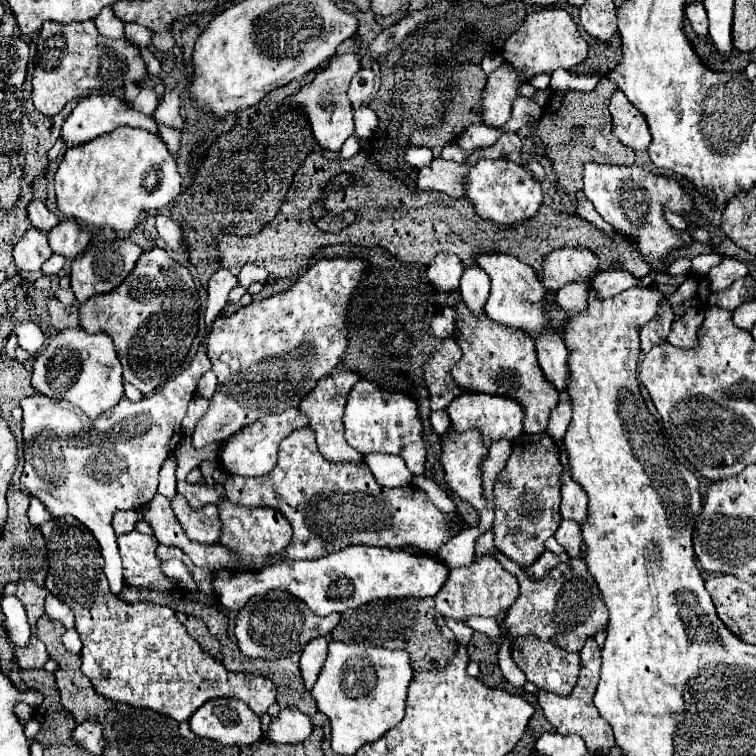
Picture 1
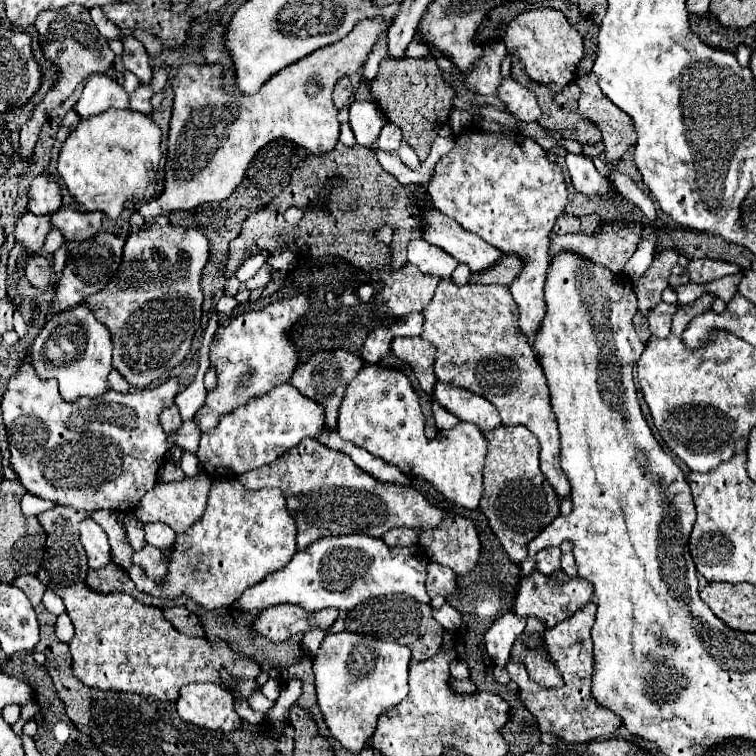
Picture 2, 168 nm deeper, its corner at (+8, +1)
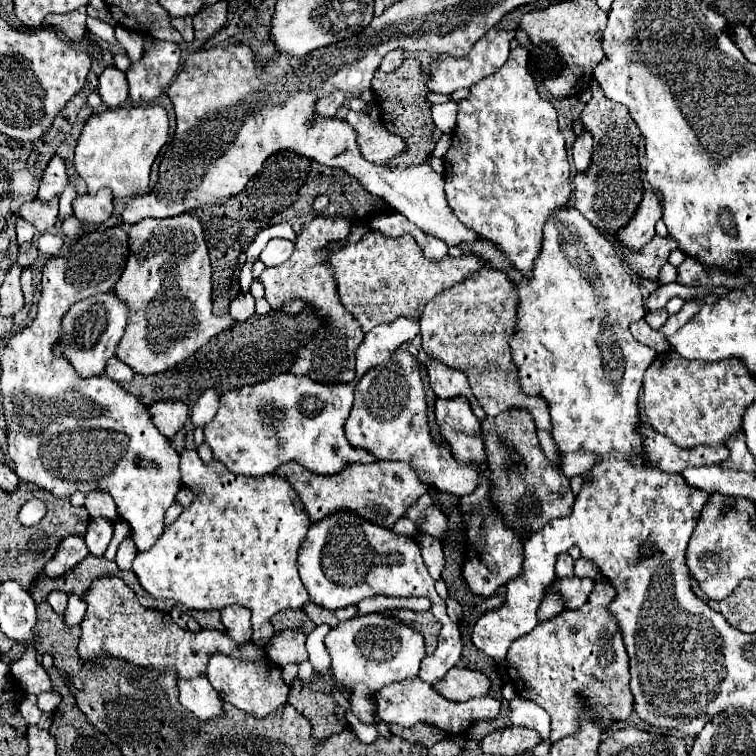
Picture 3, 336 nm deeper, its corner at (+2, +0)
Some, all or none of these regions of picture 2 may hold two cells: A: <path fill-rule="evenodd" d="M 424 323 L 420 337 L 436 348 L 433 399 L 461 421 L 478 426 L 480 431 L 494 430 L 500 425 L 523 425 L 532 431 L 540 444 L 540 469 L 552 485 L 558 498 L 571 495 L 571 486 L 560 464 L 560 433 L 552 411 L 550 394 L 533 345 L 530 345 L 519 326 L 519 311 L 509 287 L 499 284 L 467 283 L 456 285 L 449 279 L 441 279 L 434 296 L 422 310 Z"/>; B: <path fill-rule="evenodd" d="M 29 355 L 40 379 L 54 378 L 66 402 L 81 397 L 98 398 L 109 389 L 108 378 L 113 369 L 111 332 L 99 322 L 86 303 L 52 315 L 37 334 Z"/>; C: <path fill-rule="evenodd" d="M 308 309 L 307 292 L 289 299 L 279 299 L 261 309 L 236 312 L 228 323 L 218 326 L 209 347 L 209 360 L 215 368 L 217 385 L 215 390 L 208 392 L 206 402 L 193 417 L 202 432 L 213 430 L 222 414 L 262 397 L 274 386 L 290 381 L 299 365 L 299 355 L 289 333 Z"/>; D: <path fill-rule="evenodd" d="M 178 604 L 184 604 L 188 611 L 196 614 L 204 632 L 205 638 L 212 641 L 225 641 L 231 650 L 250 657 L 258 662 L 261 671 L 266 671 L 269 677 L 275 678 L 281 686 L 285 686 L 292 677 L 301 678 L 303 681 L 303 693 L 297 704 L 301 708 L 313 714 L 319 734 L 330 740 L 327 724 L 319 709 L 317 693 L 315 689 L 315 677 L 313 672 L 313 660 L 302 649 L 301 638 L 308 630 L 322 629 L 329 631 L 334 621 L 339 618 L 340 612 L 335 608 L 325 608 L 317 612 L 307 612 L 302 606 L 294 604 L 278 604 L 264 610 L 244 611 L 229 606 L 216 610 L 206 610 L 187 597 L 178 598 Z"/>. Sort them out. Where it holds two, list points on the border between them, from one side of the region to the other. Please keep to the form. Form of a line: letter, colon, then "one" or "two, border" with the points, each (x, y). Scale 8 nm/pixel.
A: two, border (435, 379), (453, 382), (460, 387), (482, 395), (499, 413), (501, 424)
B: one
C: one
D: two, border (261, 611), (252, 624), (255, 632), (279, 642), (295, 633), (303, 634)

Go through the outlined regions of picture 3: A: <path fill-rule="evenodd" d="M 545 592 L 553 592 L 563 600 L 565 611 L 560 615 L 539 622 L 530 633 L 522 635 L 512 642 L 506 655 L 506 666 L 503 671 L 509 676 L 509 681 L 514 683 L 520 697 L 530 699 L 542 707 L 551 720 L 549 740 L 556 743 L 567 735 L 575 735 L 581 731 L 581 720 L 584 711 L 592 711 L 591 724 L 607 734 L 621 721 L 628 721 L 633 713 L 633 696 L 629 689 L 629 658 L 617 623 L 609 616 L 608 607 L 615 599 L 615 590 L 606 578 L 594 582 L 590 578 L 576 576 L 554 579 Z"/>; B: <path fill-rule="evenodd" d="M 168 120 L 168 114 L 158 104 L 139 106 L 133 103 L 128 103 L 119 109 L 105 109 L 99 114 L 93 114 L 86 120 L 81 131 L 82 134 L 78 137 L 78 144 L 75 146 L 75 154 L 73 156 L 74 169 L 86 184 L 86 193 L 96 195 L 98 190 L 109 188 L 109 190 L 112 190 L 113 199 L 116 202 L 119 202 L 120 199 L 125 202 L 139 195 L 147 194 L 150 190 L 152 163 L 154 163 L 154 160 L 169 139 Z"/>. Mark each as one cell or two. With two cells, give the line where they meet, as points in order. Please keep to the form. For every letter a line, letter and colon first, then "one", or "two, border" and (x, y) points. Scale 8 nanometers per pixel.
A: two, border (595, 582), (588, 598), (581, 606), (573, 610), (565, 610)
B: one

